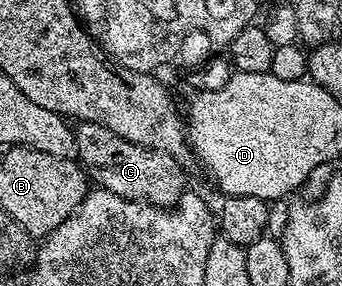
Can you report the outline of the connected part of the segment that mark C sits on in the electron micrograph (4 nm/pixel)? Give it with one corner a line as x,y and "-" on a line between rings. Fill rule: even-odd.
79,123
74,128
75,155
78,162
83,164
87,178
96,188
117,193
117,197
126,199
140,199
143,203
152,203
158,207
174,207
179,198
188,190
187,175
183,172
184,164
180,160
166,155
160,151
154,151
148,147
122,139
109,129
105,129
96,123

